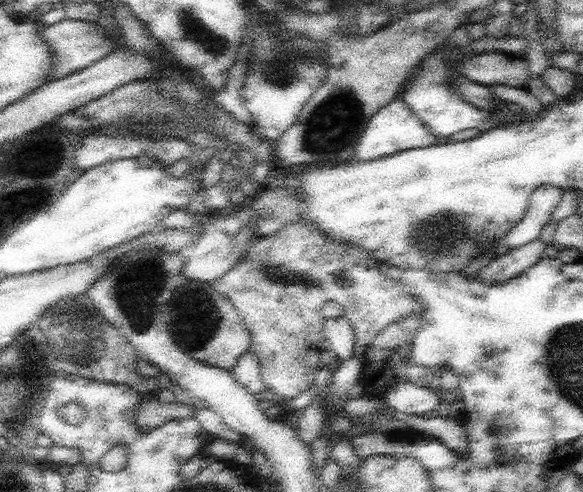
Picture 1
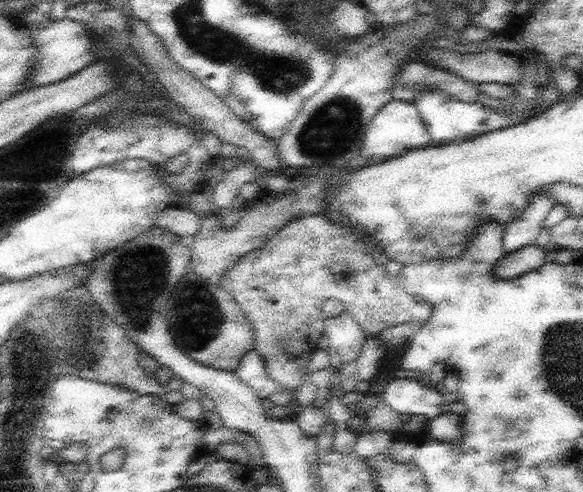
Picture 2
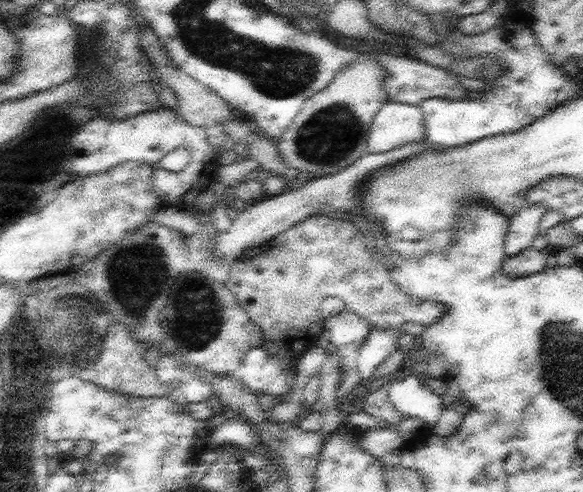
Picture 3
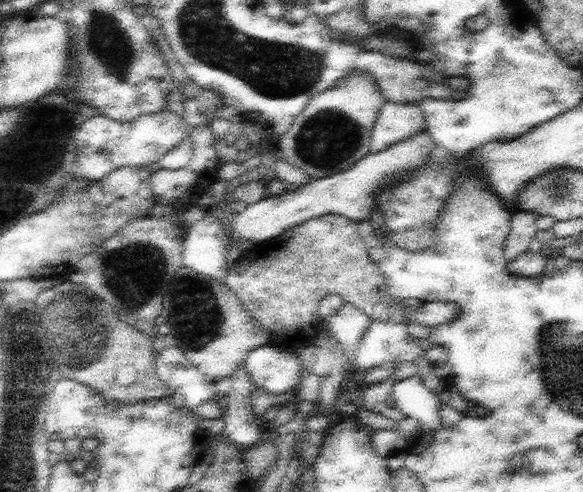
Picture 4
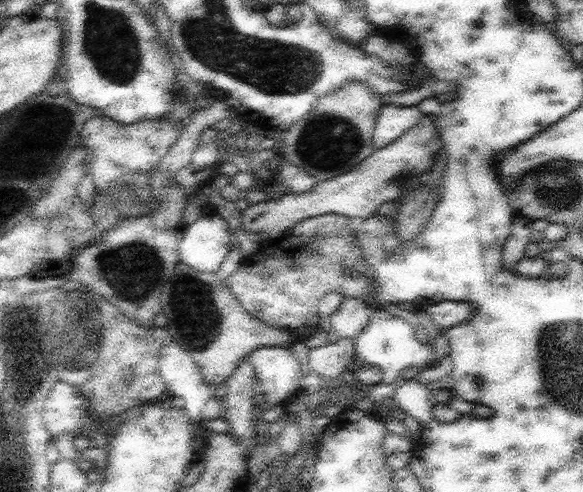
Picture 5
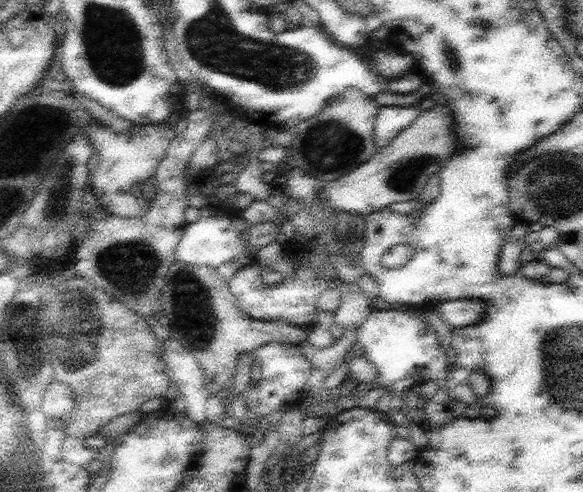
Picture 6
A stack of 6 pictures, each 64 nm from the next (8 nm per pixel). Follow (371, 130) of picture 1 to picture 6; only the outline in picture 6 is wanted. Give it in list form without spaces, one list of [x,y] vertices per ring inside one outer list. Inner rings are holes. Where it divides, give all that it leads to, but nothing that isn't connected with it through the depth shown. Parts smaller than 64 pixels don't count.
[[[388,105],[380,107],[375,124],[374,140],[381,148],[388,146],[402,132],[418,118],[422,111],[414,105]]]

